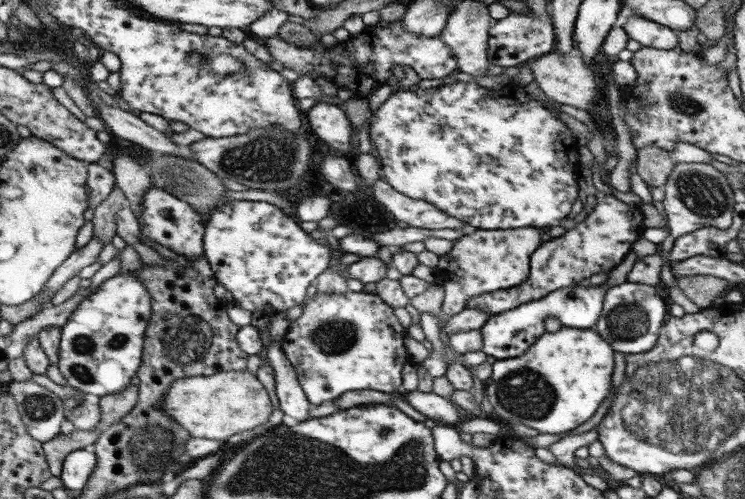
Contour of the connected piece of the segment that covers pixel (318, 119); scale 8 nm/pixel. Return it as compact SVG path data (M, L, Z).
M315 102L308 110L303 112L304 126L313 134L323 140L328 148L347 154L352 148L349 145L351 127L345 113L338 105Z

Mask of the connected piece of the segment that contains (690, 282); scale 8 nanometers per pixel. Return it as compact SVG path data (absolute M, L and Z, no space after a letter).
M673 275L676 286L693 304L696 304L699 310L711 307L711 301L717 294L725 290L727 283L715 276L680 276Z

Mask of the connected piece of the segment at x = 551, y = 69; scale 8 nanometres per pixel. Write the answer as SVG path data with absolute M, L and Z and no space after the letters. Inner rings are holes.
M575 52L567 55L548 53L525 62L531 71L533 82L541 89L541 92L552 102L568 104L588 112L591 102L595 101L596 83L593 80L593 72L587 69L587 65Z

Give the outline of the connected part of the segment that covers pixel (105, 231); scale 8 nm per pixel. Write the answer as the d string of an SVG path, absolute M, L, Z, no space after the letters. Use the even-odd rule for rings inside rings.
M115 187L108 200L103 200L94 206L92 234L101 241L103 246L111 243L111 237L115 233L113 215L117 210L121 210L124 204L122 191Z

